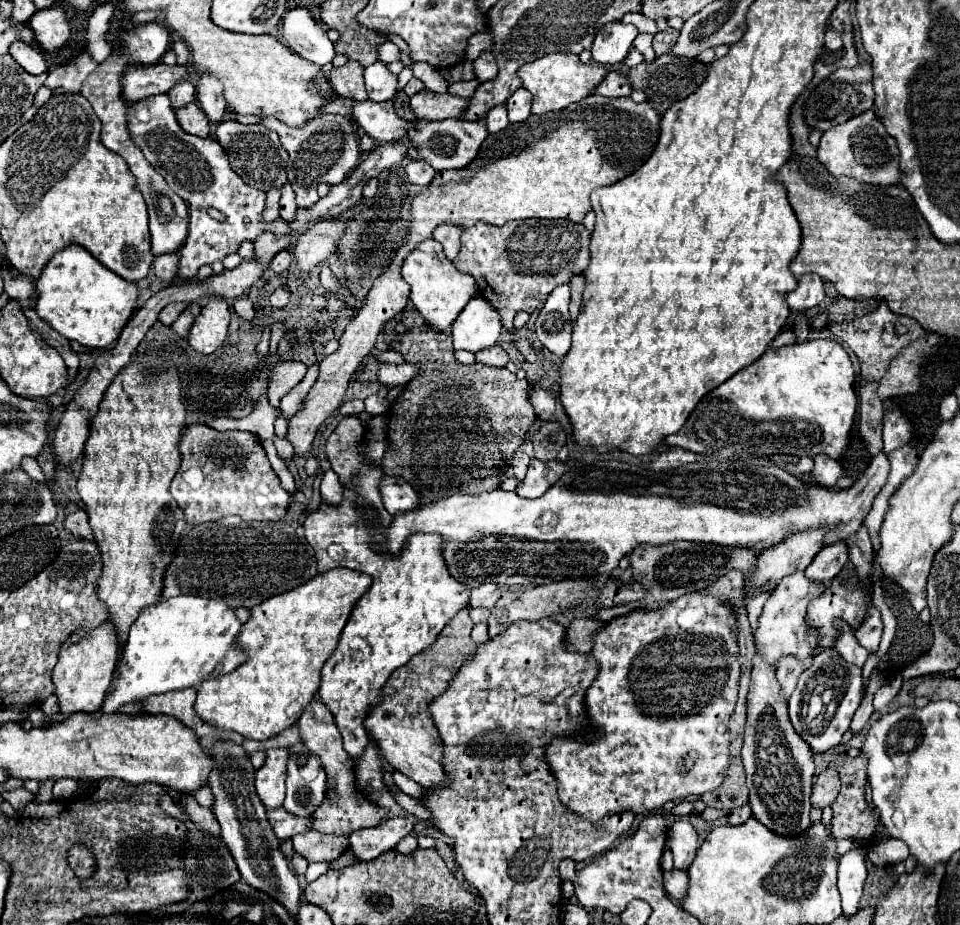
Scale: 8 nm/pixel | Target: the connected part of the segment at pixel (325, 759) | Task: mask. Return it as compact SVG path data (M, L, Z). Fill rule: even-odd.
M318 699L310 701L308 707L304 709L304 713L298 719L298 729L300 729L302 743L312 753L316 753L320 757L322 767L326 769L328 779L330 779L330 787L332 787L326 793L326 799L320 805L320 809L316 809L316 813L312 815L314 817L314 829L322 831L322 833L346 835L346 833L356 831L360 827L374 827L374 825L382 823L386 811L376 807L374 803L366 801L356 791L356 785L354 785L354 765L352 765L352 761L348 759L348 755L346 755L346 751L342 747L342 735L340 735L340 731L336 727L334 715L328 711L328 707L322 701L318 701Z

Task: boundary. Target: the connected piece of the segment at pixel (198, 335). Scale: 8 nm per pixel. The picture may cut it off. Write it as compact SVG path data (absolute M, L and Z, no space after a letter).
M210 299L188 331L188 345L202 355L214 353L226 339L230 309L224 299Z

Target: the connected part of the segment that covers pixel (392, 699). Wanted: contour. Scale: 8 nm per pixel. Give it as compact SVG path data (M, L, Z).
M468 609L458 611L446 623L434 645L426 647L420 655L414 655L406 665L390 675L382 687L380 703L376 703L364 719L364 727L382 751L384 759L396 771L402 771L422 787L446 783L446 777L442 773L442 741L436 733L436 727L432 725L426 705L444 693L456 669L460 669L460 665L476 651L476 643L470 639L472 627L474 623L468 617Z

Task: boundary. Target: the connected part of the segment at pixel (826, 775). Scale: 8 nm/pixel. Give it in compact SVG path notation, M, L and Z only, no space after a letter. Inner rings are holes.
M836 769L822 771L812 789L812 805L820 809L828 807L836 799L838 791L840 791L840 779L838 779Z

